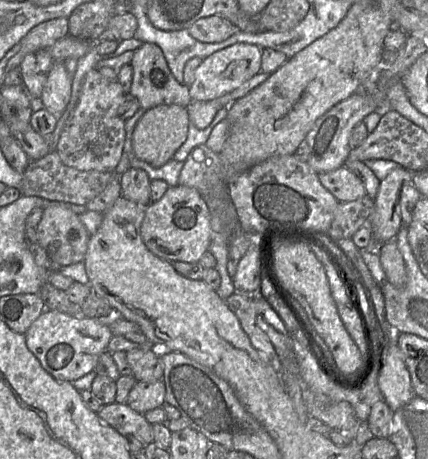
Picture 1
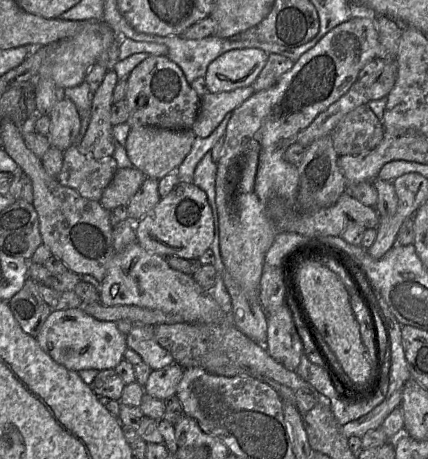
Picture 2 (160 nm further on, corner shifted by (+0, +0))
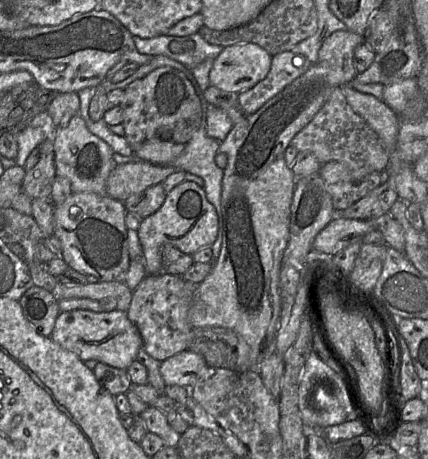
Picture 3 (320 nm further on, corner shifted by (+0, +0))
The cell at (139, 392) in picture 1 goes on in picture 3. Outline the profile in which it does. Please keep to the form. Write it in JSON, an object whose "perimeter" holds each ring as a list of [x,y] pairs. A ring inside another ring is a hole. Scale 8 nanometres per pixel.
{"perimeter":[[[189,349],[164,360],[160,364],[160,374],[166,386],[193,387],[208,371],[205,358]]]}

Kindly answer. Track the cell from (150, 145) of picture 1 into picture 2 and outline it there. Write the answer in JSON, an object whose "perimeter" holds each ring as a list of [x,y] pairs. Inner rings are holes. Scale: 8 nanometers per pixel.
{"perimeter":[[[142,126],[130,129],[125,148],[134,168],[148,178],[160,180],[166,175],[176,173],[190,152],[194,140],[195,134],[192,130],[175,131]]]}

